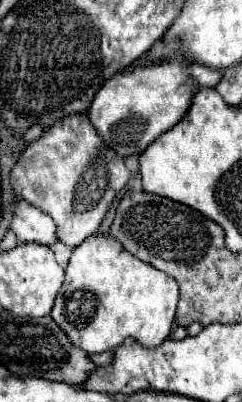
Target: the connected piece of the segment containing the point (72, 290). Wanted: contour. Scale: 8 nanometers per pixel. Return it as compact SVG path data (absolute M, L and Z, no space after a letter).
M91 235L71 253L51 317L65 331L69 341L85 353L111 351L127 337L153 349L167 339L177 301L179 289L173 277L125 253L121 243L113 241L113 237Z

